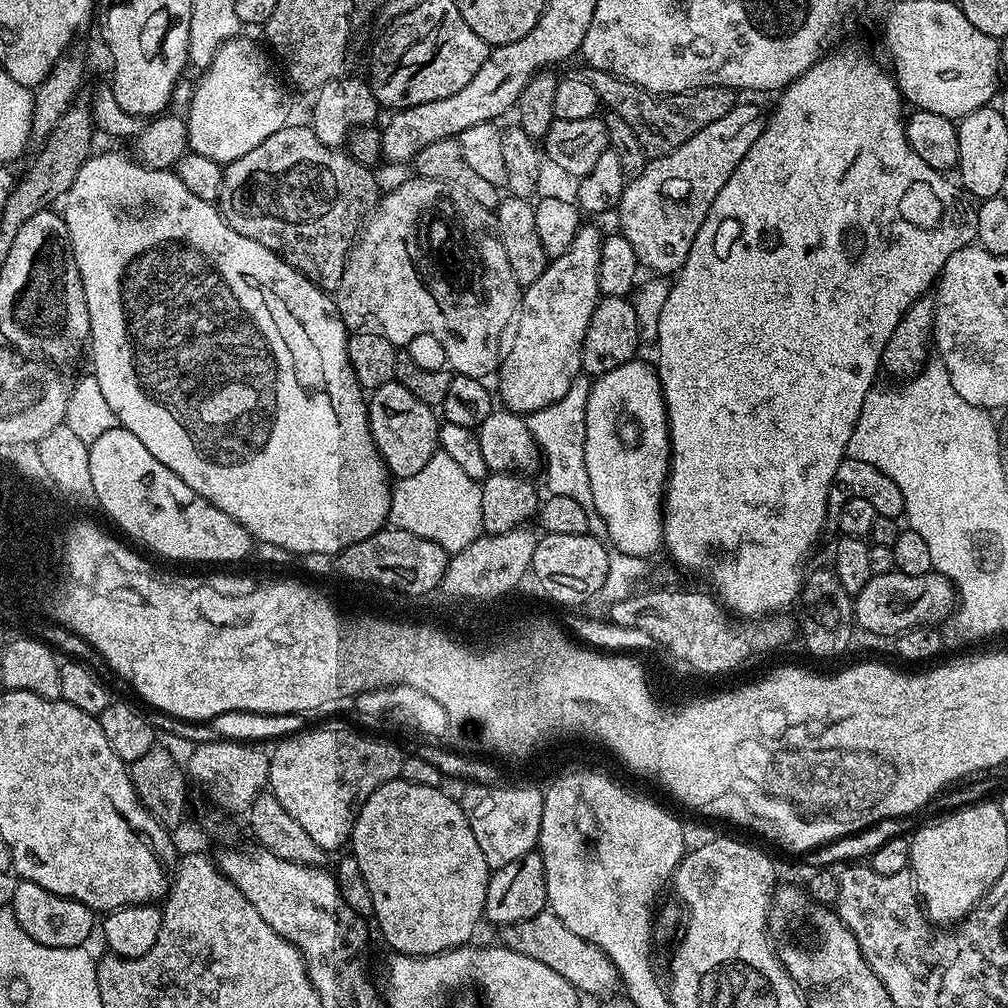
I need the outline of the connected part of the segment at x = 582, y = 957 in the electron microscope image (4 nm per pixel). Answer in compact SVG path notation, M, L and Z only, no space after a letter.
M551 910L539 912L537 916L526 922L505 924L499 932L499 943L503 947L518 954L526 954L526 958L534 958L537 962L550 966L550 970L562 974L562 978L566 978L566 982L574 985L577 992L585 997L611 998L621 991L620 975L614 962L610 962L610 958L606 958L606 954L598 950L598 946L578 938L578 934L574 934L574 930L569 930L566 922L562 922L562 918L555 916Z

